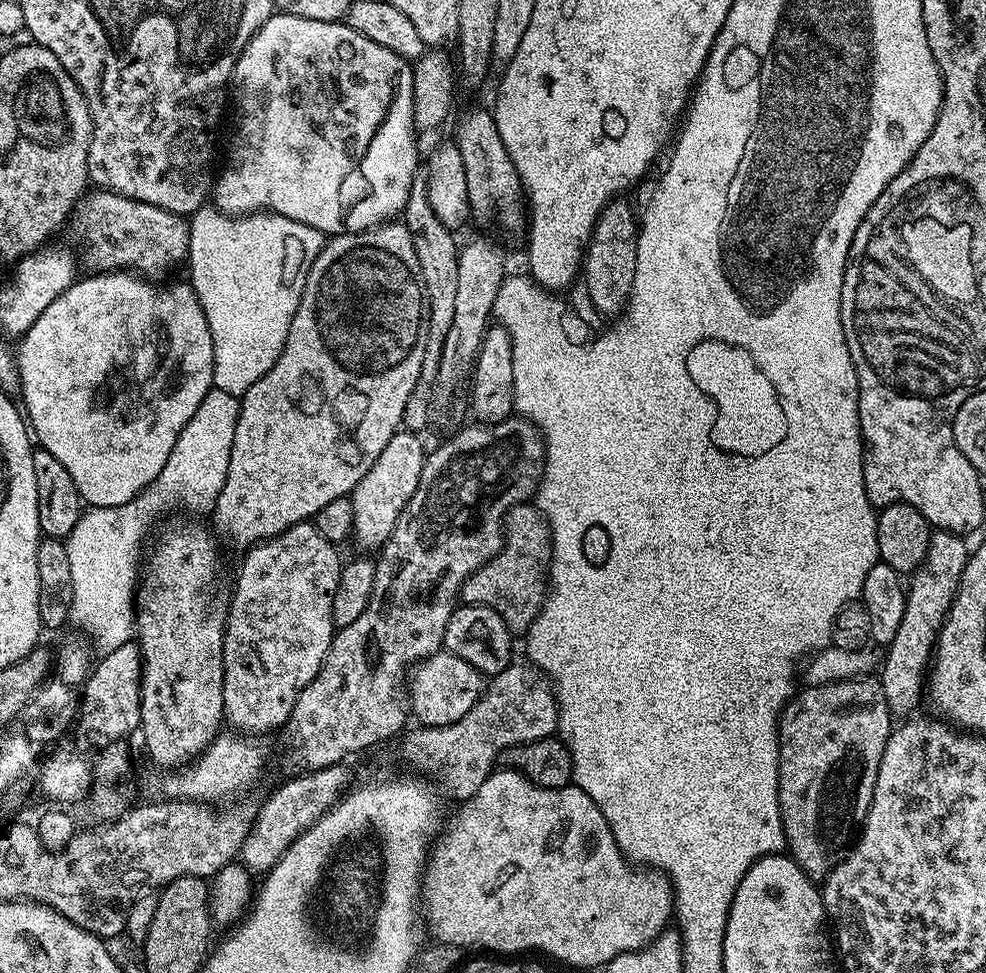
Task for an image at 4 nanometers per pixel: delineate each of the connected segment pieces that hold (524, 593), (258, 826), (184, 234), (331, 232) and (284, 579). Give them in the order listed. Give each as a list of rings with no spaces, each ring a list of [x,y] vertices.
[[[535,503],[515,504],[504,517],[504,544],[500,553],[493,560],[488,560],[460,587],[459,599],[465,604],[490,606],[504,619],[506,626],[513,634],[527,633],[534,618],[540,613],[548,591],[548,565],[552,562],[552,535],[548,533],[548,524],[544,515],[537,510]]]
[[[335,764],[329,768],[317,768],[296,774],[293,780],[280,784],[268,796],[268,804],[256,808],[256,818],[246,842],[240,848],[238,857],[243,867],[255,869],[256,860],[263,866],[274,865],[280,861],[282,854],[314,823],[324,811],[332,807],[349,787],[347,767]]]
[[[92,190],[87,193],[81,199],[80,203],[76,205],[74,209],[74,224],[76,220],[76,232],[80,236],[84,236],[84,264],[89,273],[101,274],[104,272],[119,272],[121,270],[125,272],[133,273],[141,278],[147,278],[149,281],[156,282],[161,278],[159,276],[164,276],[167,274],[171,268],[176,268],[185,263],[188,259],[188,226],[189,221],[182,216],[176,216],[172,212],[167,212],[162,210],[158,206],[150,206],[146,202],[138,202],[134,198],[126,198],[125,196],[119,196],[113,192],[106,192],[103,190]]]
[[[273,14],[254,34],[251,42],[242,50],[242,54],[236,63],[236,70],[232,73],[231,83],[234,85],[234,88],[236,84],[236,129],[232,132],[232,149],[228,152],[229,160],[225,162],[224,169],[221,172],[219,169],[212,185],[212,195],[210,197],[211,203],[219,208],[221,212],[225,212],[227,216],[250,216],[253,212],[277,212],[279,216],[294,218],[294,222],[302,222],[306,226],[314,226],[314,230],[325,233],[329,237],[341,236],[347,232],[364,232],[367,228],[376,228],[379,224],[391,221],[403,213],[404,203],[408,201],[408,195],[410,194],[412,178],[418,172],[418,168],[416,168],[416,140],[412,137],[412,132],[414,133],[412,122],[414,78],[412,77],[412,64],[409,61],[403,60],[398,54],[394,54],[392,50],[386,50],[384,46],[378,46],[378,42],[370,42],[370,38],[358,34],[358,30],[354,30],[346,22],[318,22],[310,18]]]
[[[305,522],[290,526],[282,534],[278,534],[269,540],[261,540],[252,545],[243,553],[244,561],[240,564],[240,573],[236,576],[236,589],[230,592],[228,606],[228,618],[224,625],[224,685],[222,686],[222,698],[224,699],[224,719],[229,729],[240,734],[264,734],[260,732],[272,732],[283,729],[288,723],[290,714],[294,710],[294,702],[298,702],[298,694],[306,690],[306,686],[318,674],[322,662],[326,658],[328,648],[332,644],[334,625],[332,611],[334,610],[334,590],[338,590],[338,574],[342,567],[342,559],[338,553],[337,545],[330,543],[322,534],[318,534],[315,523]]]

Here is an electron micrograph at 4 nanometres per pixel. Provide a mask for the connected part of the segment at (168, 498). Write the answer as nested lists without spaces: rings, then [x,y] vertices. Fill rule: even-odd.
[[[213,386],[206,398],[202,398],[202,406],[194,410],[194,418],[186,422],[178,442],[174,442],[174,450],[170,450],[162,474],[158,474],[144,492],[122,506],[89,507],[81,515],[78,526],[74,526],[67,536],[73,586],[68,619],[71,627],[85,632],[83,635],[97,653],[118,650],[118,646],[133,639],[136,589],[142,572],[142,545],[149,539],[157,521],[172,514],[167,512],[175,508],[185,508],[188,511],[185,513],[196,518],[207,517],[214,510],[218,494],[222,494],[222,486],[228,477],[234,426],[238,426],[239,413],[237,396]]]

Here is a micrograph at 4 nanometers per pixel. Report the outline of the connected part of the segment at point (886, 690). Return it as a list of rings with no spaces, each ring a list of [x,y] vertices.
[[[935,529],[927,544],[926,555],[922,562],[916,567],[909,577],[905,596],[906,610],[902,610],[902,622],[898,625],[898,634],[886,646],[888,652],[882,656],[882,663],[878,668],[878,679],[882,686],[882,694],[886,694],[888,708],[894,714],[908,712],[923,697],[926,692],[926,677],[930,672],[930,665],[934,659],[934,649],[936,638],[940,635],[940,625],[943,624],[948,610],[952,605],[953,598],[956,597],[957,588],[961,582],[961,576],[965,572],[966,562],[970,555],[970,546],[959,533],[948,532],[944,529]]]

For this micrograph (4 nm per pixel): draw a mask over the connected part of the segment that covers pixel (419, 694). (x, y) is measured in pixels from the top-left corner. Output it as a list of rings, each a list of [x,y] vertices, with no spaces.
[[[441,650],[421,660],[419,664],[411,669],[410,675],[406,680],[406,688],[412,691],[412,704],[410,700],[410,712],[417,716],[419,723],[425,728],[441,728],[447,724],[458,722],[462,718],[462,714],[468,713],[470,706],[474,706],[474,702],[478,702],[478,698],[484,693],[486,687],[486,678],[474,666],[470,666],[468,662],[462,662],[462,658],[458,658],[454,654],[450,654],[446,650]]]

